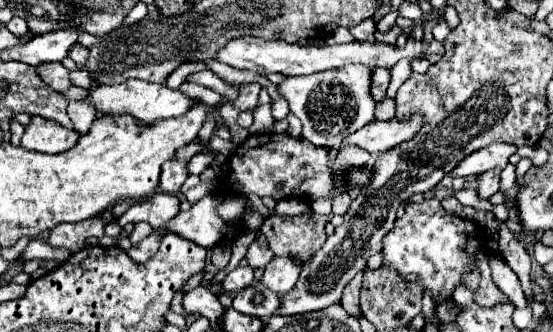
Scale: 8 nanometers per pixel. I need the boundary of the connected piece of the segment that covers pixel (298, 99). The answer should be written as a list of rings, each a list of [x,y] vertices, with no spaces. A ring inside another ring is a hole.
[[[345,65],[333,71],[321,71],[305,77],[287,77],[277,89],[287,99],[289,109],[303,123],[303,137],[313,145],[337,147],[349,133],[371,123],[375,101],[369,93],[371,69],[365,65]]]

